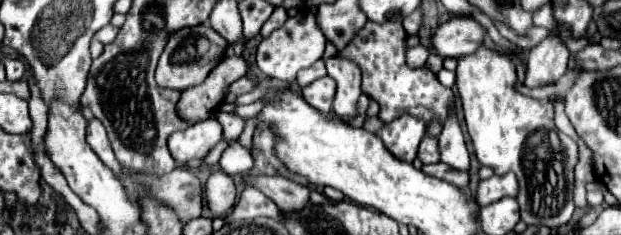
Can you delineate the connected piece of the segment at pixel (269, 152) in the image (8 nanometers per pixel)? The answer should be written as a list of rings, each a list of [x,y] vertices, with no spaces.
[[[258,131],[254,133],[254,143],[252,143],[252,153],[254,153],[254,173],[264,173],[264,175],[284,175],[296,183],[308,185],[306,179],[292,175],[286,171],[286,167],[278,161],[274,155],[274,145],[276,145],[276,135],[274,131]]]

